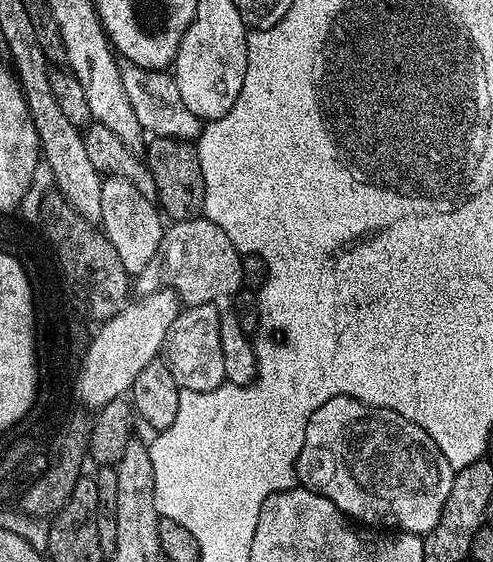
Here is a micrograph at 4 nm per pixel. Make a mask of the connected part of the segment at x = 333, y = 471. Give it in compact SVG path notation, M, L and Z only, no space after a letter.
M351 396L328 398L304 430L304 446L298 459L298 480L301 487L328 498L351 521L362 526L377 526L382 530L400 532L430 532L448 502L456 469L432 442L432 438L416 422L408 422L400 414L387 408L373 408Z

